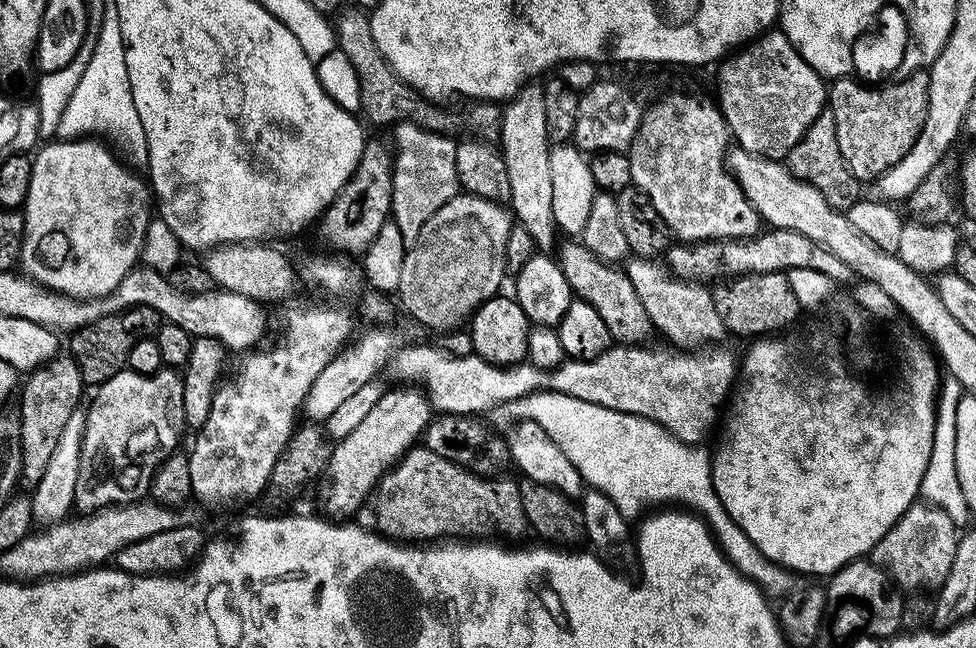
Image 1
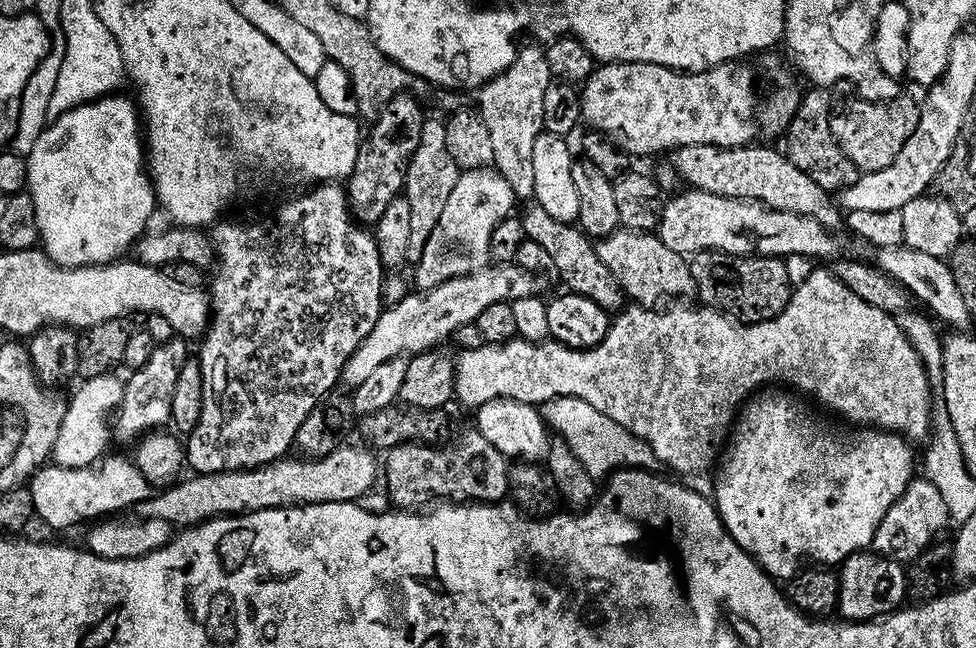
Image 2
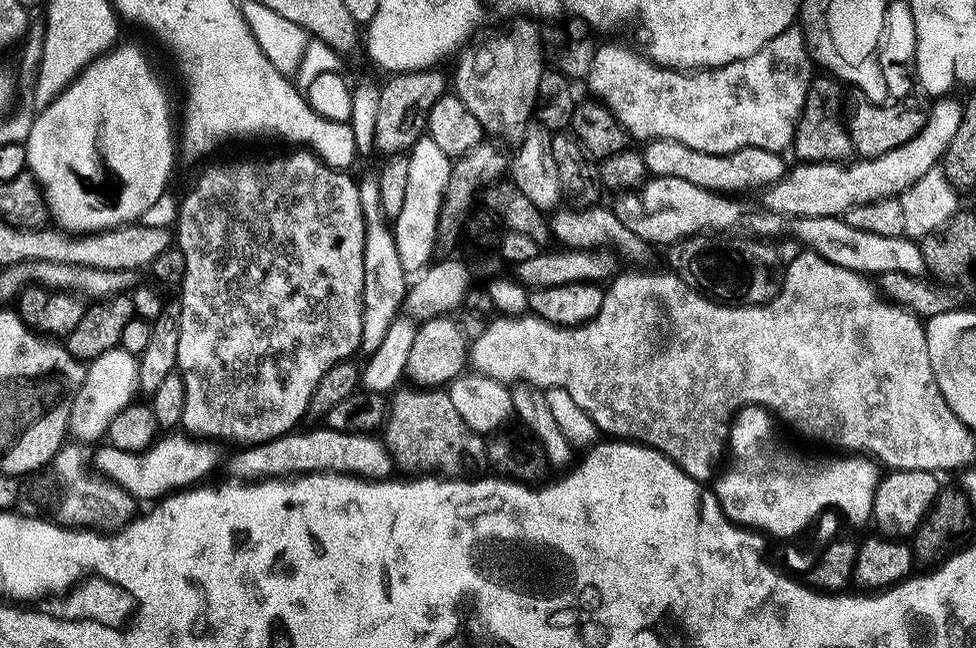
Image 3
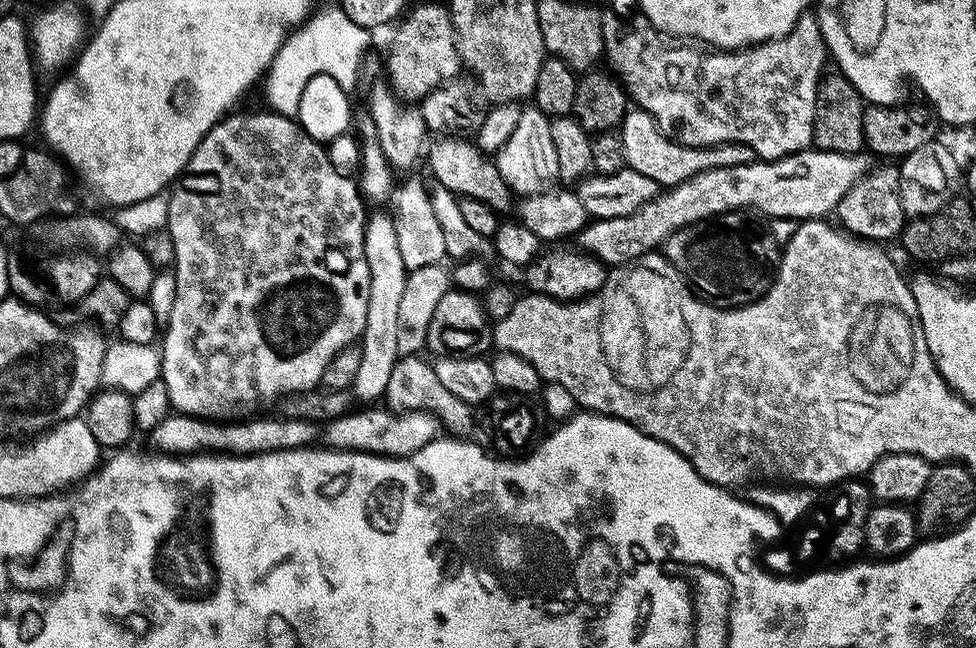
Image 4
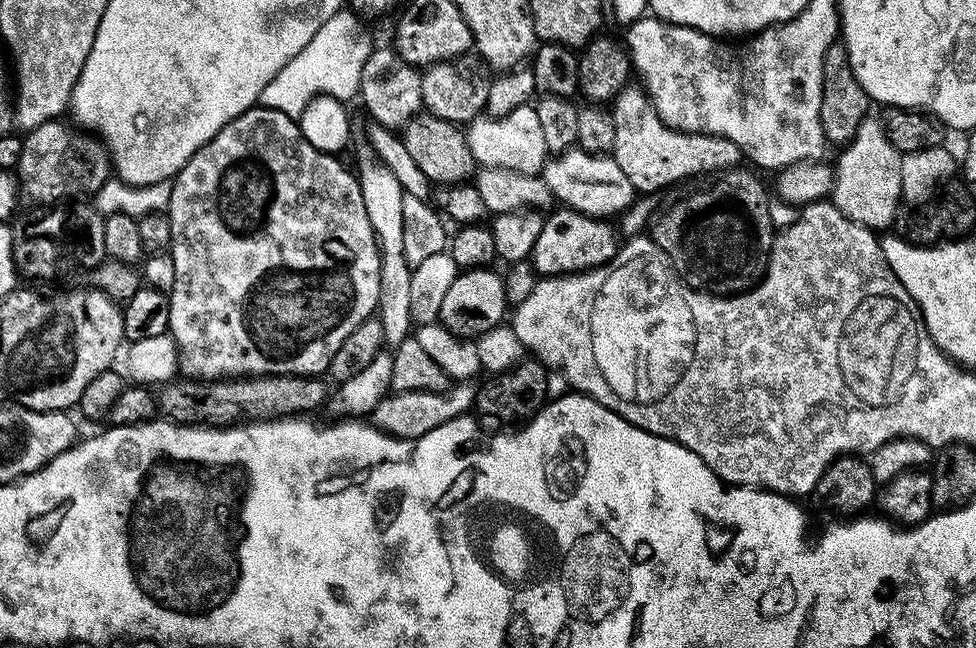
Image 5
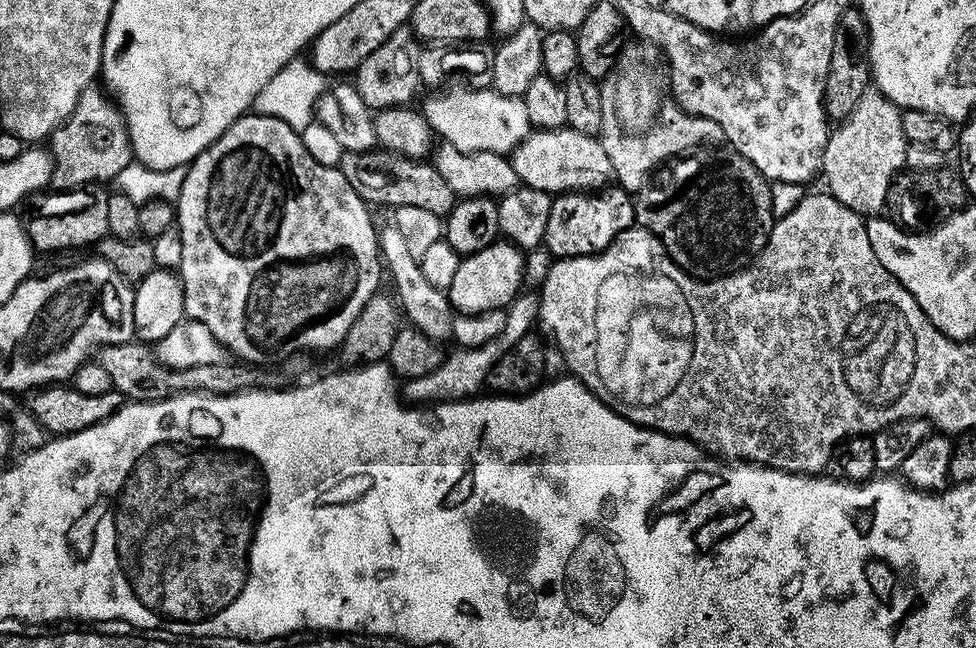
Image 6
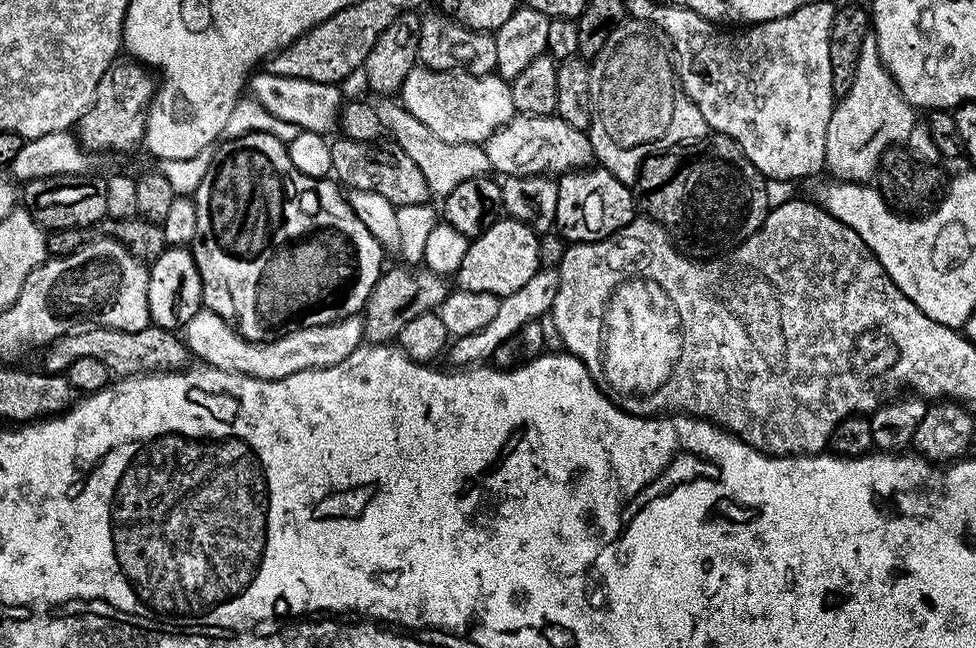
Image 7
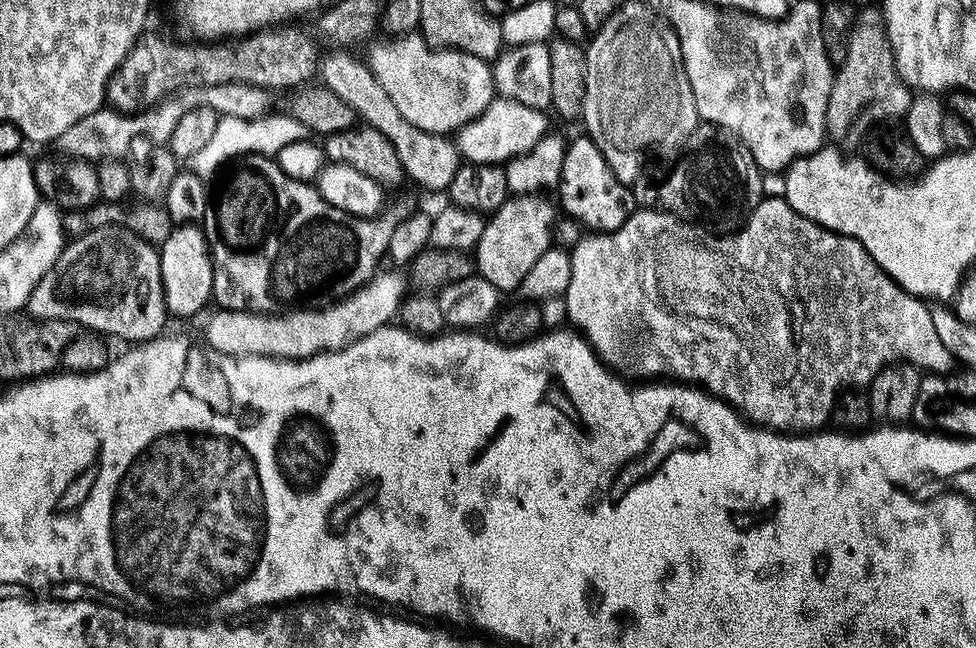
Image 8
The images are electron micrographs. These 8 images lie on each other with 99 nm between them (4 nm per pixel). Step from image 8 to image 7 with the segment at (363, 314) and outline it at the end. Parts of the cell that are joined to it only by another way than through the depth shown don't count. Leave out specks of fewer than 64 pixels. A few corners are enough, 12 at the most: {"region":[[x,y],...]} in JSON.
{"region":[[201,307],[182,329],[210,368],[281,380],[350,358],[359,315],[247,340]]}

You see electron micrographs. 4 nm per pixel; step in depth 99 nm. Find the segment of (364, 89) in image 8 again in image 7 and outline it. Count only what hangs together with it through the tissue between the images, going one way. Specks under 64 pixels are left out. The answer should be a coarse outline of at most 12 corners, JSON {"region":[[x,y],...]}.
{"region":[[396,98],[374,107],[433,195],[491,171],[485,147],[450,143]]}

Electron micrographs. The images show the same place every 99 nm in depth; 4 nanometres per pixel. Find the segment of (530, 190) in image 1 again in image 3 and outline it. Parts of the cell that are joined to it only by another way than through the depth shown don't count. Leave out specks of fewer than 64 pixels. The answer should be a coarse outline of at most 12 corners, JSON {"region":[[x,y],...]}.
{"region":[[516,18],[459,53],[454,94],[487,133],[523,139],[546,71]]}

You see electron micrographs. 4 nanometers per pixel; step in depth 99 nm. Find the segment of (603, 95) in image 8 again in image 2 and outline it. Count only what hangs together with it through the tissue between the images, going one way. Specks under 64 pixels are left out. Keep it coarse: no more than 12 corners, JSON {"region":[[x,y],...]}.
{"region":[[682,144],[693,189],[839,229],[829,193],[783,151]]}

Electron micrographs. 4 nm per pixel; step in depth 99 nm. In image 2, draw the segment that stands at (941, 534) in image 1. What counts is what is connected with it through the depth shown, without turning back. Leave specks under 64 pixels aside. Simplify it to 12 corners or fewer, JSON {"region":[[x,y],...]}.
{"region":[[913,478],[870,548],[911,562],[950,524],[938,486]]}

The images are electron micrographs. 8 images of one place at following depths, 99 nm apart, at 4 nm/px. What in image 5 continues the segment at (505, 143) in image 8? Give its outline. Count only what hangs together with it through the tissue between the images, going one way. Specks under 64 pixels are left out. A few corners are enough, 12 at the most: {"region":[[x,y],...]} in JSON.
{"region":[[578,146],[542,179],[563,207],[615,217],[637,188],[611,155]]}

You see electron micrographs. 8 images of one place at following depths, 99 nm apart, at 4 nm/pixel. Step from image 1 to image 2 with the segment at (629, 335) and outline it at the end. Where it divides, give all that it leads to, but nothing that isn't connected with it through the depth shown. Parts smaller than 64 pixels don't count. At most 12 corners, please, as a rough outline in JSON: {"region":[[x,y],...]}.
{"region":[[532,202],[519,217],[567,291],[609,314],[626,297],[579,227]]}

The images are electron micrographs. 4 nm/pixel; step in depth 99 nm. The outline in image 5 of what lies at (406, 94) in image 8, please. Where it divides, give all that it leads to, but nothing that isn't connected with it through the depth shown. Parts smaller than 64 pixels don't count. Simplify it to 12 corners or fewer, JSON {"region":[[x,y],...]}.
{"region":[[531,103],[467,125],[473,161],[535,176],[550,156]]}

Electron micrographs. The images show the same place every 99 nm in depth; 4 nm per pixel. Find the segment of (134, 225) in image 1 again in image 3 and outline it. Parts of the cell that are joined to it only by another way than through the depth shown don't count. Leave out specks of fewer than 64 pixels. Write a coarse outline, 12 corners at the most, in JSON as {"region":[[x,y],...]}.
{"region":[[120,42],[33,115],[55,227],[134,224],[178,140],[147,54]]}

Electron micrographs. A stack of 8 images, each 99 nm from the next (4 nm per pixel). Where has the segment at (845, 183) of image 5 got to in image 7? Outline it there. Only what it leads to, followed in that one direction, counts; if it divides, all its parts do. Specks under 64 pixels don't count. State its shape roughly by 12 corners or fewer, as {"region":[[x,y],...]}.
{"region":[[875,35],[835,101],[824,163],[871,181],[917,109],[886,70]]}

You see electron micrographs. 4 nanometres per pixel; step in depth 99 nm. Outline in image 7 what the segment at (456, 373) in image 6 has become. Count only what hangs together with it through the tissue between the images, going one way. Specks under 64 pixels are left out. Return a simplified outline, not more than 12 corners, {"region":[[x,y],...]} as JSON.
{"region":[[541,266],[514,294],[501,296],[496,317],[457,336],[453,365],[491,361],[526,322],[547,317],[560,273]]}

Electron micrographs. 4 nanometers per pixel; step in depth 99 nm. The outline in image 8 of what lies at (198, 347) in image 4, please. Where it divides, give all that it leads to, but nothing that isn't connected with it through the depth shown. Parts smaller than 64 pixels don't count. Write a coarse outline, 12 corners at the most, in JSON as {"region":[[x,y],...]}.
{"region":[[249,154],[209,195],[212,300],[279,314],[381,267],[373,217]]}

